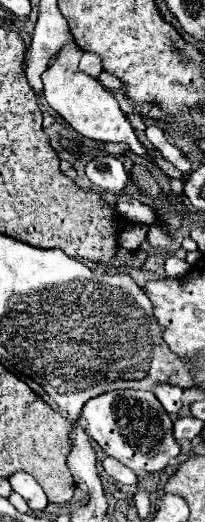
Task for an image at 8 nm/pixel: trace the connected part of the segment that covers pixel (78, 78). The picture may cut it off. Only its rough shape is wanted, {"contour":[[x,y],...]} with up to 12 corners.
{"contour":[[69,42],[41,76],[49,106],[81,136],[125,142],[135,138],[119,104],[97,78],[77,68]]}

